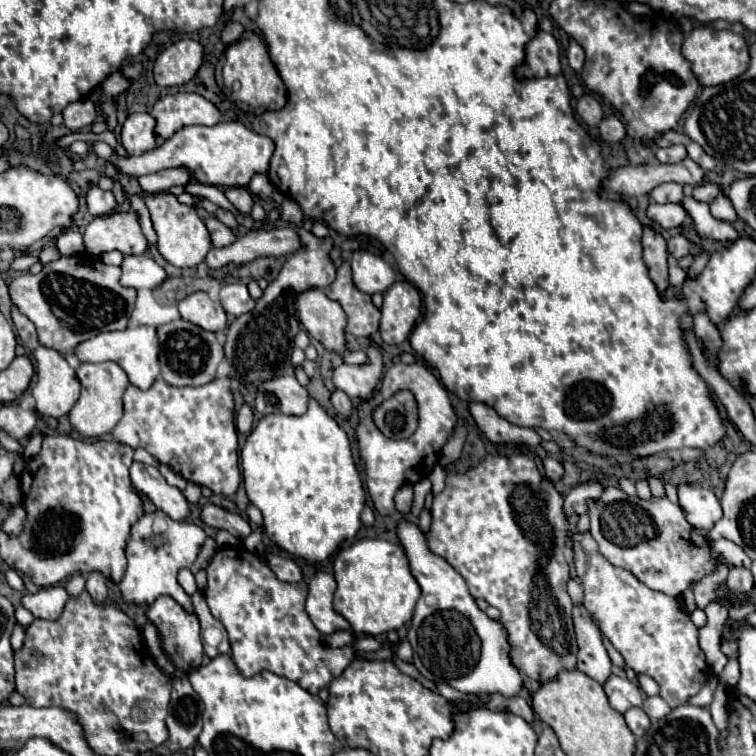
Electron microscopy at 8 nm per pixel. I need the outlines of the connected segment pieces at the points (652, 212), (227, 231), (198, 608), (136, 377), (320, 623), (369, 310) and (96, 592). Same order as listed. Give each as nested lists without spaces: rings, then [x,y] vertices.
[[[651,202],[647,208],[647,216],[657,222],[661,228],[675,228],[681,226],[687,218],[685,208],[681,208],[681,204],[657,204]]]
[[[207,218],[205,226],[207,226],[209,234],[211,234],[211,240],[213,240],[215,248],[229,246],[229,244],[233,244],[237,240],[237,234],[231,228],[227,228],[223,222],[219,222],[217,218]]]
[[[195,592],[191,596],[191,602],[193,602],[193,608],[195,608],[195,614],[201,622],[201,630],[203,630],[203,650],[209,658],[217,658],[221,654],[227,654],[229,652],[229,640],[227,640],[227,632],[223,628],[223,624],[219,620],[215,620],[205,604],[205,598],[203,598],[203,592]]]
[[[129,326],[117,332],[101,332],[101,336],[93,336],[93,340],[85,340],[77,344],[75,356],[79,362],[117,362],[129,376],[129,382],[141,390],[147,390],[161,374],[159,368],[159,340],[157,328],[153,326]]]
[[[315,572],[309,582],[309,596],[305,610],[313,622],[313,626],[321,634],[333,634],[337,630],[349,630],[349,622],[335,612],[333,608],[333,592],[335,592],[335,578],[329,572]]]
[[[349,262],[337,270],[337,280],[325,288],[327,294],[335,294],[335,300],[341,300],[341,308],[347,314],[347,334],[353,336],[371,336],[379,330],[381,312],[373,306],[371,296],[357,290],[351,276]]]
[[[89,572],[89,574],[87,574],[87,592],[89,592],[97,602],[105,602],[105,600],[107,600],[105,576],[101,576],[101,572]]]

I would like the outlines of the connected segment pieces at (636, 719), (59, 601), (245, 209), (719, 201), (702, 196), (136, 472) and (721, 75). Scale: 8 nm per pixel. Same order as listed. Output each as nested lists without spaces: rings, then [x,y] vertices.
[[[629,708],[623,716],[625,716],[627,726],[631,728],[631,732],[633,732],[637,738],[645,736],[645,732],[649,730],[651,720],[649,720],[649,716],[643,712],[643,708]]]
[[[49,586],[49,588],[41,588],[37,594],[25,592],[21,598],[21,604],[35,618],[57,620],[61,616],[61,610],[63,610],[67,598],[69,598],[69,594],[63,586]]]
[[[227,188],[225,196],[241,214],[249,214],[251,212],[253,198],[251,198],[249,190],[245,190],[245,188]]]
[[[725,194],[717,196],[717,198],[709,204],[709,208],[711,208],[711,214],[713,214],[717,220],[725,220],[725,222],[735,222],[735,220],[737,220],[735,208],[733,208],[731,200],[729,200]]]
[[[705,182],[705,184],[701,184],[701,186],[697,186],[697,188],[695,188],[693,198],[695,198],[695,200],[699,200],[699,202],[711,202],[717,194],[719,194],[719,188],[717,188],[715,184]]]
[[[133,462],[129,470],[131,470],[131,482],[135,490],[147,494],[149,500],[159,510],[169,514],[173,520],[187,520],[191,516],[191,508],[183,492],[175,486],[169,486],[157,468],[141,462]]]
[[[713,26],[695,28],[685,38],[681,52],[691,62],[693,74],[697,76],[701,86],[725,84],[725,82],[741,76],[741,72],[745,72],[745,68],[749,66],[749,46],[743,40],[743,36],[739,36],[731,30],[715,30]]]

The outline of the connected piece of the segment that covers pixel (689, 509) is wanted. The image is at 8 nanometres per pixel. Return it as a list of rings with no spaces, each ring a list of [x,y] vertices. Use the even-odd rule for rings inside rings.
[[[681,484],[677,486],[679,506],[685,510],[685,518],[691,526],[701,530],[711,530],[717,520],[721,520],[723,510],[717,496],[701,486]]]

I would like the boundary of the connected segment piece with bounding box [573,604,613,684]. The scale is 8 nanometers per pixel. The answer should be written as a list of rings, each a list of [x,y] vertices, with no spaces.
[[[583,604],[573,606],[573,624],[575,624],[575,634],[577,634],[577,644],[579,644],[577,668],[589,678],[597,680],[599,684],[605,684],[611,676],[613,664],[601,642],[601,634],[595,628]]]

